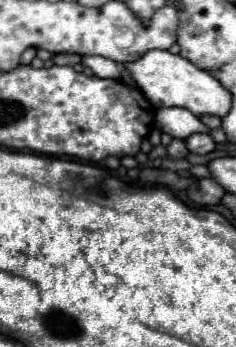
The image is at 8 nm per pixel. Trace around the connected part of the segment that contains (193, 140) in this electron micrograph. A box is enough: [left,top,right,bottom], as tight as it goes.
[186,133,216,155]

